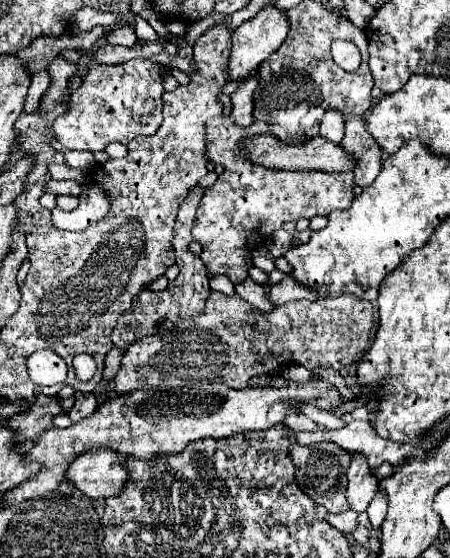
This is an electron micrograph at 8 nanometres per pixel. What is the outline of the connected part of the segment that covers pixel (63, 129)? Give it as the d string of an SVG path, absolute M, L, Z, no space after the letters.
M132 59L122 65L92 65L88 75L84 77L82 85L70 97L70 109L66 115L56 119L54 135L58 137L60 145L66 149L76 151L104 151L108 143L122 143L128 145L138 135L154 135L162 123L162 73L166 71L164 65L152 63L148 59Z

